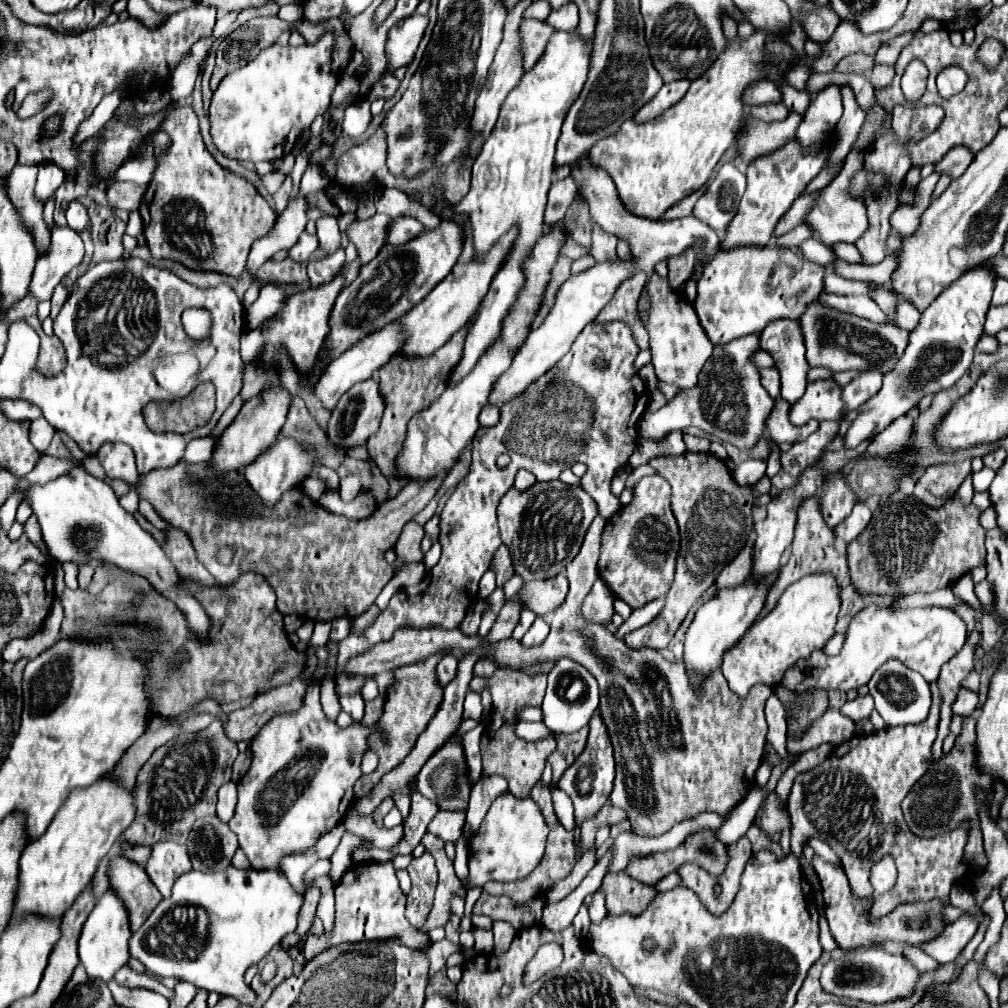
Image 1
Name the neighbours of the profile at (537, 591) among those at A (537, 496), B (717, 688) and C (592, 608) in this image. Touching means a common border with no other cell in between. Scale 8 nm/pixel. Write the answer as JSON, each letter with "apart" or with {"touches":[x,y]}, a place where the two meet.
{"A":{"touches":[545,578]},"B":{"touches":[565,598]},"C":"apart"}

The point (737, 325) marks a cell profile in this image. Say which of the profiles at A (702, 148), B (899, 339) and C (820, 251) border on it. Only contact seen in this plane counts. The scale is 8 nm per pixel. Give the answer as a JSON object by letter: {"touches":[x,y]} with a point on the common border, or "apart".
{"A":"apart","B":{"touches":[807,306]},"C":{"touches":[809,260]}}

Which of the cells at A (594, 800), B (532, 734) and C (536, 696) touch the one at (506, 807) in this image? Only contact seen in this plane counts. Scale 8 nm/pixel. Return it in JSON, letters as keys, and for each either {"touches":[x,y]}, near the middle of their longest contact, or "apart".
{"A":"apart","B":"apart","C":{"touches":[517,796]}}

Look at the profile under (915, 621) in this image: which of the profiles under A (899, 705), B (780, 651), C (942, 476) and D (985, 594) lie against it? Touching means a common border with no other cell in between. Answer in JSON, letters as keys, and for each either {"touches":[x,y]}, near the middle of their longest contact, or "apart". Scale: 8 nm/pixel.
{"A":{"touches":[901,663]},"B":{"touches":[796,663]},"C":"apart","D":"apart"}

